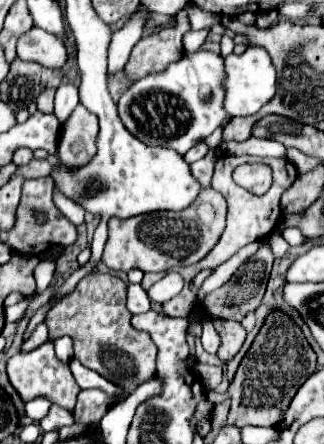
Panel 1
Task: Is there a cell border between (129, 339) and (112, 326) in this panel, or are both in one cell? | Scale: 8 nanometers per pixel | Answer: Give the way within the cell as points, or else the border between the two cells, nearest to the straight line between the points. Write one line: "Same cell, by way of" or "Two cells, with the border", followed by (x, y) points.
Same cell, by way of (117, 336)

